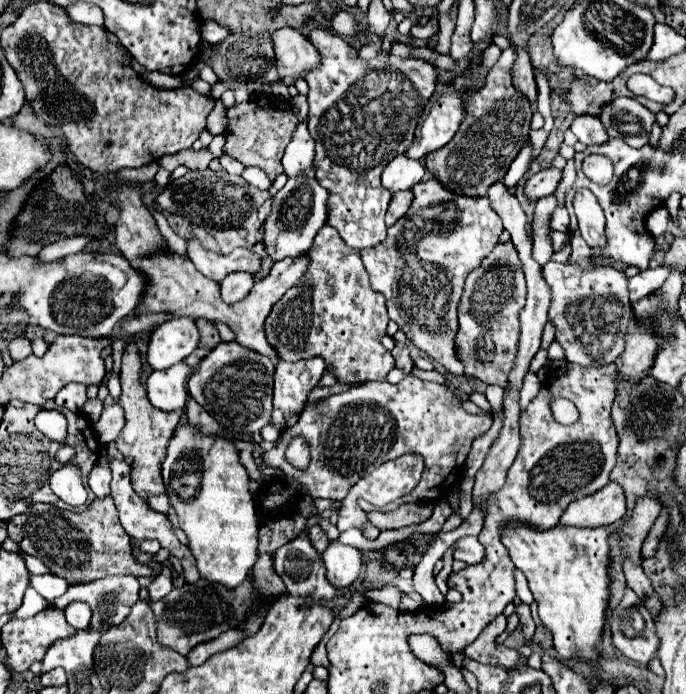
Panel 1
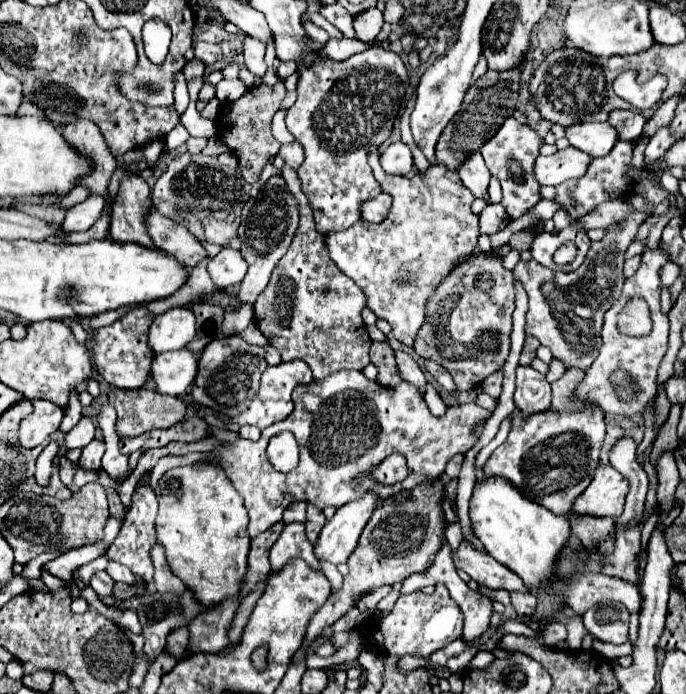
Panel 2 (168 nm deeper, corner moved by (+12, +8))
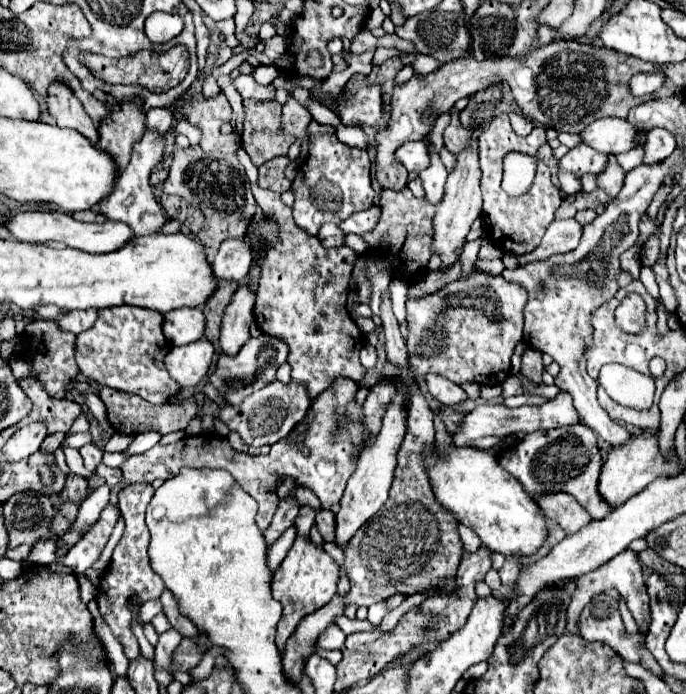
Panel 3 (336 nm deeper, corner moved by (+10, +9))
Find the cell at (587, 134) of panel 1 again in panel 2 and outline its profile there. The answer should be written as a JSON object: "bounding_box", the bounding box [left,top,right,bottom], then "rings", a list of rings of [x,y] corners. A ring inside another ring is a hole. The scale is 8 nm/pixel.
{"bounding_box":[566,122,616,156],"rings":[[[608,122],[574,124],[566,128],[566,138],[574,148],[590,156],[604,156],[616,142],[616,130],[612,130]]]}

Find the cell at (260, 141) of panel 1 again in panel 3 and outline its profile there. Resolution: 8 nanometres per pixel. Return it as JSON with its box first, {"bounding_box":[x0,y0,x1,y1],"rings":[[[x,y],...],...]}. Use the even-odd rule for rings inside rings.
{"bounding_box":[242,99,294,167],"rings":[[[244,99],[244,135],[242,145],[248,151],[250,159],[256,167],[262,163],[286,155],[288,147],[294,143],[294,135],[290,135],[282,123],[282,105],[278,101],[256,101]]]}

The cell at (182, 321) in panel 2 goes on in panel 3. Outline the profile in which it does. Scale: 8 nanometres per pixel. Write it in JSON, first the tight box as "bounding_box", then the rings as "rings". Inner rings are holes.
{"bounding_box":[162,307,206,345],"rings":[[[180,307],[164,315],[162,325],[166,339],[172,345],[188,345],[204,337],[206,317],[200,307]]]}

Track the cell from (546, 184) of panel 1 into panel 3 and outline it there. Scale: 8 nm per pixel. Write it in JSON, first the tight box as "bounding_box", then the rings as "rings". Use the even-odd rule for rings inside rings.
{"bounding_box":[558,145,608,177],"rings":[[[578,145],[576,149],[568,151],[560,161],[558,167],[564,171],[572,171],[578,177],[582,177],[584,173],[602,173],[608,165],[608,155],[598,153],[596,149],[588,147],[588,145]]]}

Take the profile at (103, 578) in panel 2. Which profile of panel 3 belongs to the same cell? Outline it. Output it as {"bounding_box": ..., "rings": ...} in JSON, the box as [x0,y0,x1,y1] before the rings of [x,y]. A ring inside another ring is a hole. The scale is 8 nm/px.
{"bounding_box":[64,505,120,567],"rings":[[[106,505],[106,509],[100,513],[100,519],[90,527],[90,533],[84,535],[76,545],[72,545],[70,553],[64,557],[64,561],[74,567],[74,563],[96,563],[104,545],[108,543],[108,537],[120,517],[120,511],[112,505]]]}

